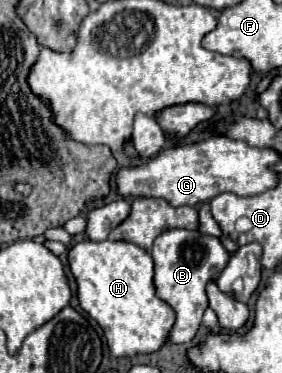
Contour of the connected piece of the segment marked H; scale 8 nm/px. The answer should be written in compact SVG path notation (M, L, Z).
M82 240L68 250L68 266L76 280L78 302L104 330L112 356L150 354L166 342L174 310L154 294L154 264L144 248L124 240Z

